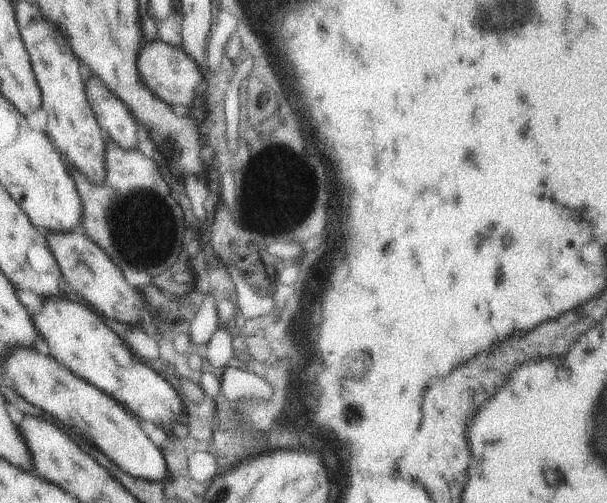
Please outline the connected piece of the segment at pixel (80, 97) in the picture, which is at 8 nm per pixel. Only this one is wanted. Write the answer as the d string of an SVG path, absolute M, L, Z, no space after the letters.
M32 19L29 25L19 29L19 34L41 90L41 108L47 112L48 136L53 138L53 144L68 164L83 172L91 182L101 184L107 176L105 140L101 125L95 120L95 112L87 102L85 79L79 70L81 60L73 54L59 28L55 28L55 24L47 24L47 20Z

